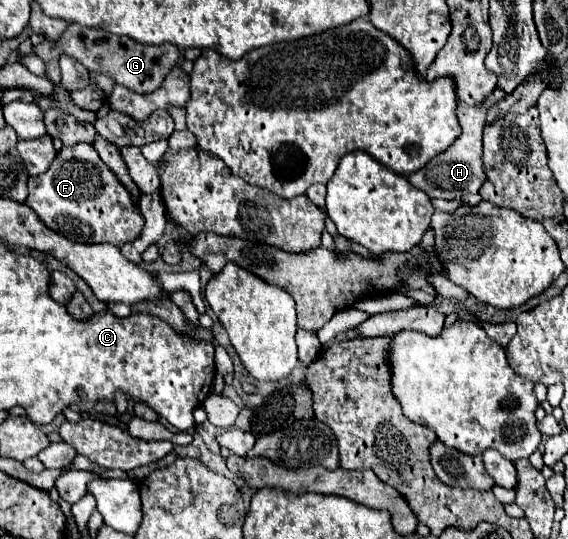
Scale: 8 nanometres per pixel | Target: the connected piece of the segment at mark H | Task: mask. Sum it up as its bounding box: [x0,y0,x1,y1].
[409,90,507,200]

